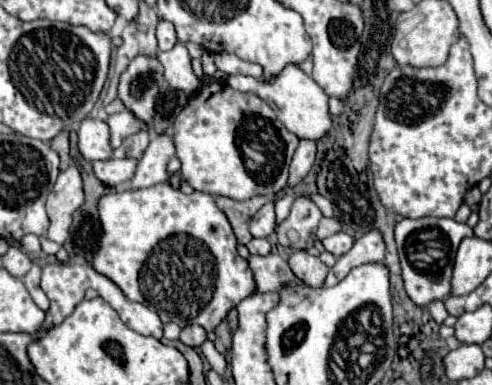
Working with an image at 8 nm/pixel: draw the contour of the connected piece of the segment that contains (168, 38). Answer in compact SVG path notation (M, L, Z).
M161 21L157 25L157 41L159 41L159 51L171 51L177 43L177 35L175 35L175 27L173 23Z

